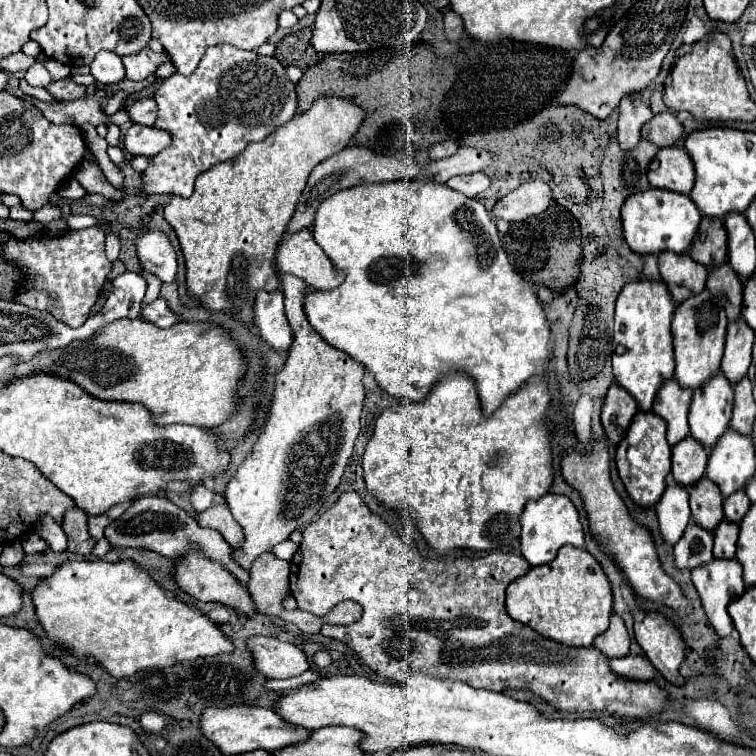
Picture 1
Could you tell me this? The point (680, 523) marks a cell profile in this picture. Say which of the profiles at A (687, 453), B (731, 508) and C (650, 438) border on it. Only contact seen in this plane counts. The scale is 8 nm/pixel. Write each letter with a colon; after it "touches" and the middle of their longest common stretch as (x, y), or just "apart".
A: touches (678, 484)
B: apart
C: touches (663, 492)

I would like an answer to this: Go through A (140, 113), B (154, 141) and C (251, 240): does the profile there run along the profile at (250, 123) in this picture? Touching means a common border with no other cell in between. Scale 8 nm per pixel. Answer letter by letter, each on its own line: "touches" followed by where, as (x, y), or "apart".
A: touches (157, 110)
B: touches (169, 144)
C: touches (233, 158)

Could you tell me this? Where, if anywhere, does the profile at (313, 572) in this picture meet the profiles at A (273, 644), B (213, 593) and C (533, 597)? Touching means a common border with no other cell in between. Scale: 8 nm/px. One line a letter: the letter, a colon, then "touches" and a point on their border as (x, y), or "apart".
A: apart
B: apart
C: touches (530, 627)

